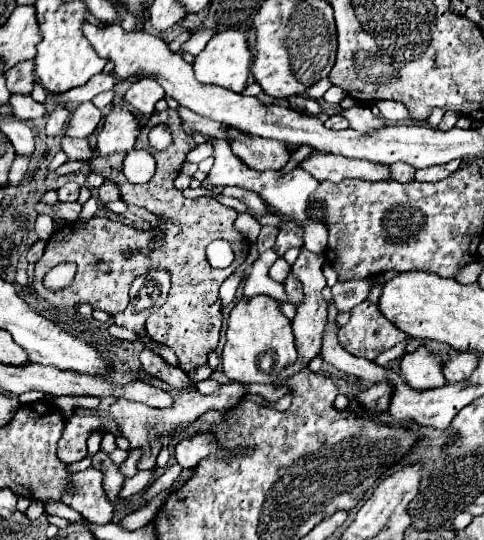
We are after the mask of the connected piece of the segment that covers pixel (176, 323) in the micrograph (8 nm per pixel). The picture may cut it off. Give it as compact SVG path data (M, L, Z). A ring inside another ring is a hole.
M165 109L163 113L151 115L151 119L141 129L141 135L135 143L135 149L145 149L155 157L155 161L159 161L159 167L149 183L133 185L125 179L125 175L121 171L121 163L125 159L125 153L97 157L95 171L99 175L103 175L105 179L117 181L117 185L121 189L121 199L127 205L139 205L139 207L155 213L159 217L159 227L155 227L151 231L143 231L143 229L127 227L119 221L101 219L101 217L91 217L89 221L65 223L47 241L45 253L35 265L35 281L33 281L33 289L51 307L77 305L81 301L87 301L93 305L93 309L105 311L109 315L117 315L127 307L129 287L137 275L143 275L151 269L167 269L171 273L169 299L165 301L165 307L161 307L149 316L145 330L153 341L169 345L175 351L175 355L179 359L179 367L187 373L199 365L205 365L207 355L217 349L219 331L221 331L219 287L245 261L245 257L249 253L249 239L233 227L233 223L237 219L235 209L229 209L229 207L221 205L219 201L211 201L211 199L185 199L183 193L175 189L173 181L177 179L187 153L195 147L197 147L197 143L183 129L177 111ZM159 123L167 125L171 131L171 137L173 137L173 143L165 151L155 151L147 139L149 131ZM215 239L227 239L235 251L235 261L227 269L213 269L207 263L205 249ZM125 251L131 251L129 259L125 259ZM59 263L75 263L77 265L75 279L65 289L49 291L43 285L43 279L47 275L47 271Z

